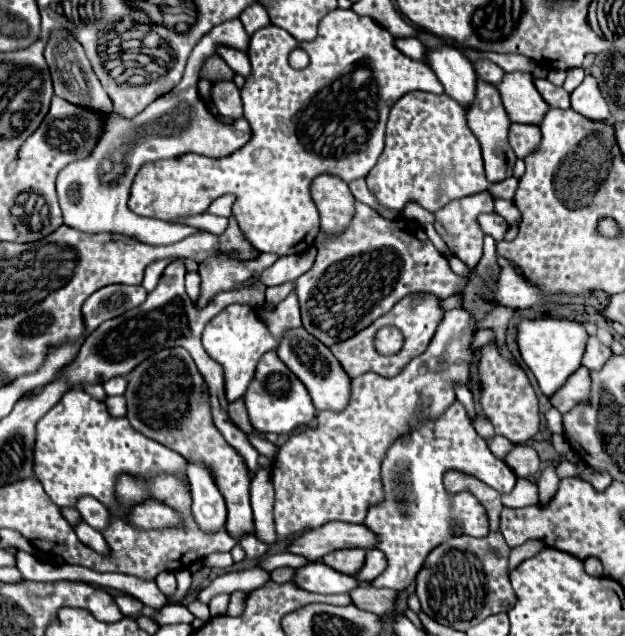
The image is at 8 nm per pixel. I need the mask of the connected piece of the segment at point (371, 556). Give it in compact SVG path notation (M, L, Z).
M372 548L372 550L366 550L366 560L364 560L364 566L360 568L360 572L354 576L360 584L368 584L372 582L374 578L378 578L382 572L384 572L384 554L380 554L380 550Z

